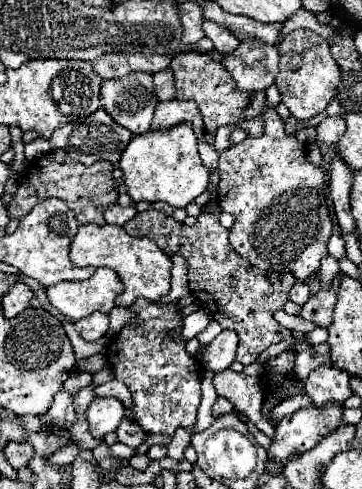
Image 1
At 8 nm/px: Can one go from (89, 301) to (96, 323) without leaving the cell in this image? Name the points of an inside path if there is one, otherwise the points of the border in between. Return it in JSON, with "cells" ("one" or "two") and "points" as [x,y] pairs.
{"cells":"two","points":[[73,322],[79,321],[98,311],[101,311],[103,314],[109,314]]}

